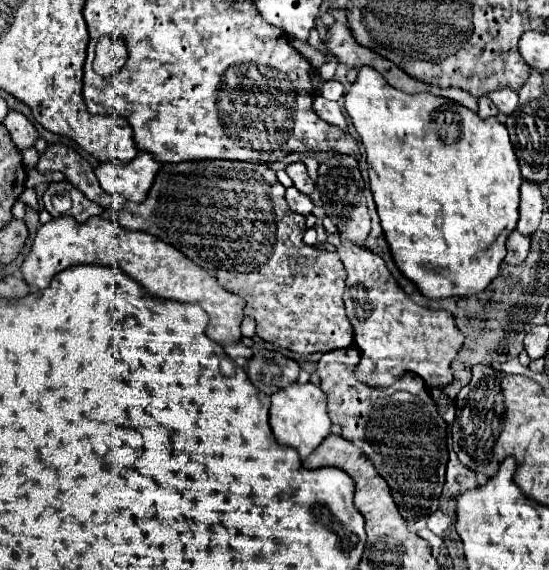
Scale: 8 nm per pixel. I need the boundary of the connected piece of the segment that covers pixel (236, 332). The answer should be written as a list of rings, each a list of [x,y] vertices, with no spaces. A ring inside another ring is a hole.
[[[53,217],[35,233],[33,245],[21,265],[21,273],[31,287],[45,289],[59,271],[83,263],[119,267],[155,297],[203,307],[209,315],[205,333],[219,345],[237,343],[241,339],[239,325],[243,321],[243,299],[239,295],[223,289],[213,275],[191,263],[191,259],[187,259],[169,243],[157,239],[151,233],[127,231],[113,219],[91,217],[87,223],[77,223],[73,217]]]

